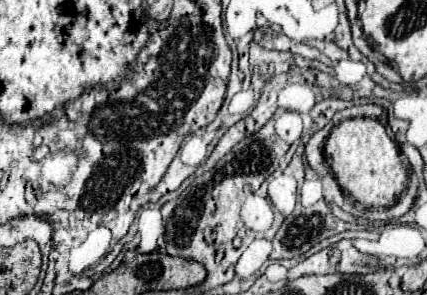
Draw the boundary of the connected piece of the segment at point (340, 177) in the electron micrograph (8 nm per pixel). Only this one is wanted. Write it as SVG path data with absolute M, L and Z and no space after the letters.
M351 118L335 126L325 144L325 158L339 186L365 208L393 206L407 188L407 168L403 168L399 146L375 118Z

